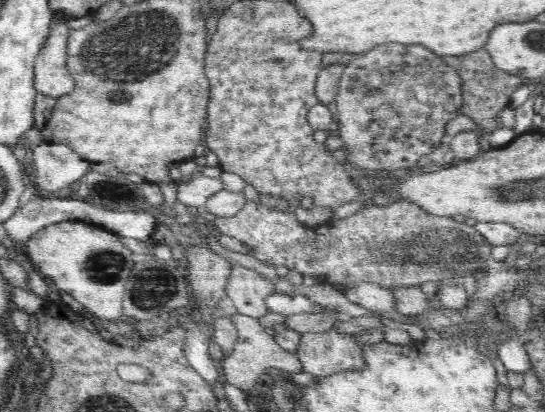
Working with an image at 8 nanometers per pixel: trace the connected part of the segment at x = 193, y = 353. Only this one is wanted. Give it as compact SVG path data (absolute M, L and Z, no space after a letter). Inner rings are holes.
M186 317L186 339L185 353L193 365L194 370L204 378L208 384L214 385L218 379L219 373L216 370L215 363L209 355L209 338L210 335L204 329L199 327L196 319Z

